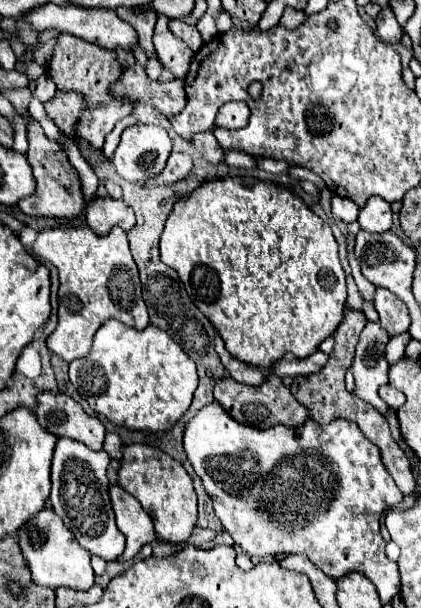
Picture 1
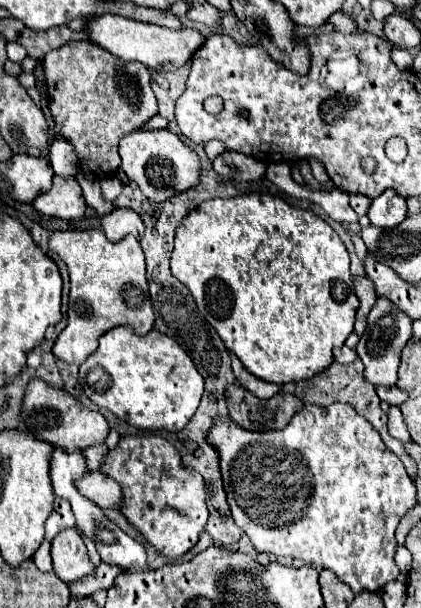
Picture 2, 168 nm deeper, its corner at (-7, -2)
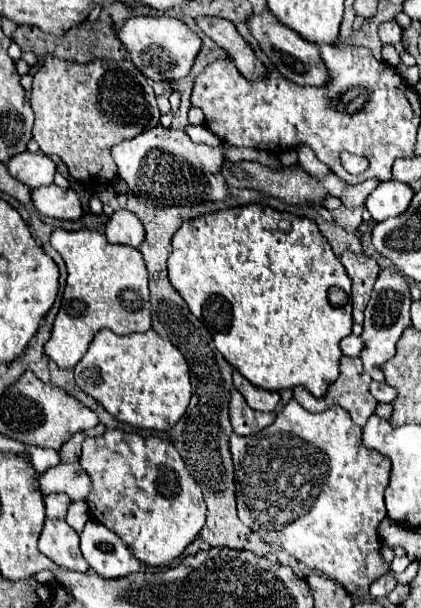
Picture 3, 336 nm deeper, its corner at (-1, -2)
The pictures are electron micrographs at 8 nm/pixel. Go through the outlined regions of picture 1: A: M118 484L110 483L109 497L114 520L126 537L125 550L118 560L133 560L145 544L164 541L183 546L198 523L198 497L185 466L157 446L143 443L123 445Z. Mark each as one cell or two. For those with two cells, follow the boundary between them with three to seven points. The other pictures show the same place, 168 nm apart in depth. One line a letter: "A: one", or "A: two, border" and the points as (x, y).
A: two, border (118, 486), (122, 487), (148, 515), (158, 540)

